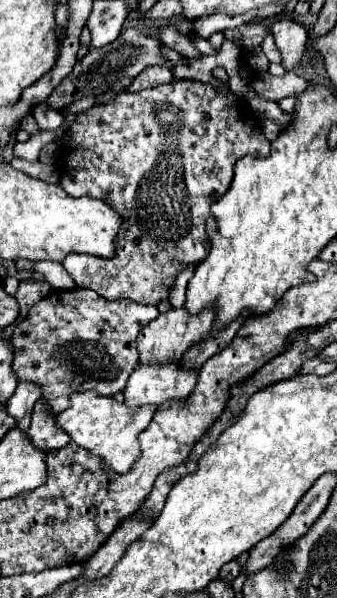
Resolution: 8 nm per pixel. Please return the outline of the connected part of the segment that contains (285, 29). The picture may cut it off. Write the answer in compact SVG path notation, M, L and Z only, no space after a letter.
M279 19L273 23L271 33L275 37L275 45L281 53L281 65L285 71L293 71L305 53L307 29L289 19Z

